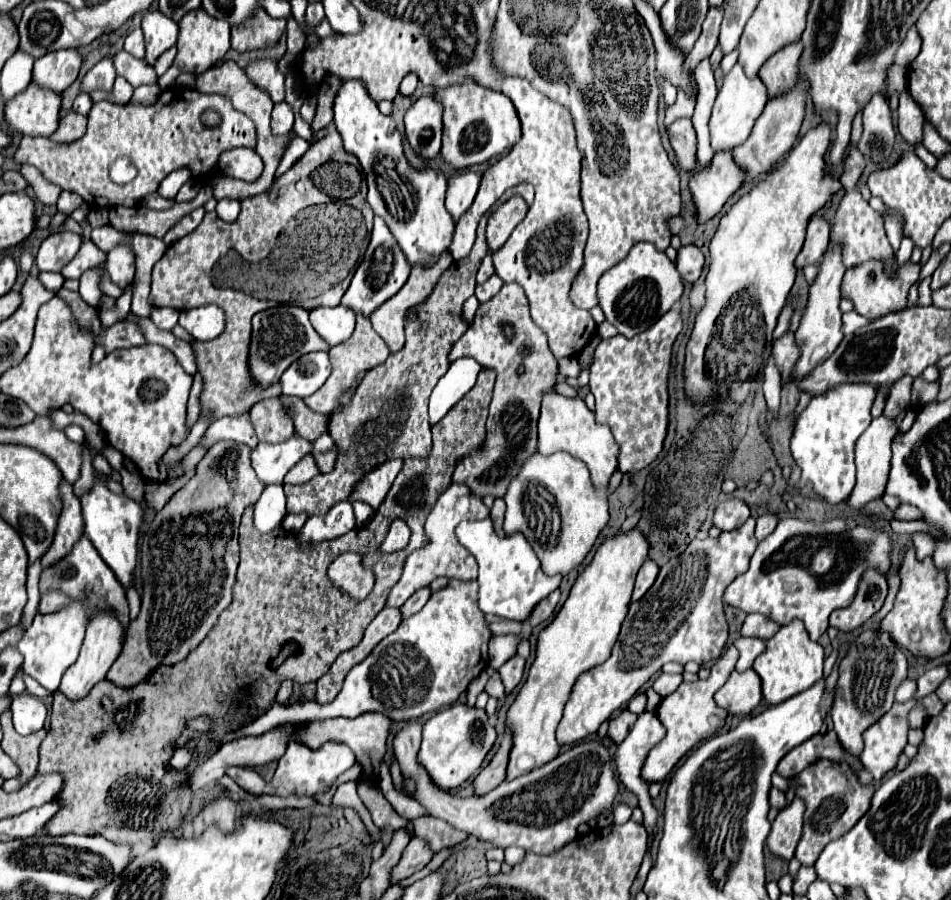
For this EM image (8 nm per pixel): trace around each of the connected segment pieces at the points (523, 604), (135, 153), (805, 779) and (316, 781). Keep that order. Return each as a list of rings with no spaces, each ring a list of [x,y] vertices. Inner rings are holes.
[[[491,515],[483,521],[459,523],[457,539],[475,555],[479,563],[479,607],[483,613],[525,621],[531,613],[531,607],[535,607],[539,599],[545,599],[561,583],[561,575],[551,577],[543,573],[539,557],[521,533],[499,537]]]
[[[171,87],[147,107],[97,101],[89,111],[87,133],[73,143],[55,143],[45,137],[23,137],[17,149],[17,163],[31,163],[49,183],[81,195],[91,207],[135,207],[143,197],[155,193],[163,177],[175,169],[191,165],[195,179],[211,175],[217,169],[221,151],[233,147],[255,147],[255,127],[251,119],[241,119],[241,113],[231,107],[231,101],[219,93]],[[207,109],[221,115],[217,127],[203,125],[201,113]],[[117,157],[129,157],[137,167],[137,177],[127,185],[117,185],[109,179],[109,167]]]
[[[821,759],[795,775],[795,795],[805,803],[803,835],[795,851],[795,857],[801,861],[801,865],[813,865],[827,841],[845,835],[865,815],[867,807],[871,805],[873,791],[873,785],[861,785],[857,781],[847,763],[829,759]]]
[[[293,741],[293,743],[289,743],[285,755],[279,759],[275,777],[271,782],[266,783],[254,769],[248,767],[231,767],[226,774],[240,787],[254,794],[279,795],[279,797],[289,797],[289,795],[315,797],[319,793],[329,791],[329,787],[335,783],[335,779],[355,763],[356,758],[353,751],[341,741],[325,741],[319,749],[309,749],[301,741]]]

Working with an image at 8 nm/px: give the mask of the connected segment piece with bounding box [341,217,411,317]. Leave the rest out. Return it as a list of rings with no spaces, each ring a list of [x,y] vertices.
[[[375,217],[375,225],[373,225],[373,231],[371,231],[371,243],[365,251],[361,265],[357,267],[357,271],[351,279],[349,289],[345,291],[345,295],[341,299],[341,305],[349,307],[355,313],[369,317],[377,307],[381,307],[387,299],[391,299],[405,285],[409,271],[411,271],[411,267],[405,261],[403,253],[399,251],[399,245],[395,243],[395,237],[387,229],[385,221],[381,217]]]

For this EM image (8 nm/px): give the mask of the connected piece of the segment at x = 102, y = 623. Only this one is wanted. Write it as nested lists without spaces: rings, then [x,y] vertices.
[[[113,609],[109,611],[95,611],[95,615],[91,617],[89,625],[87,625],[87,635],[81,647],[81,653],[77,657],[77,661],[65,671],[59,691],[63,691],[67,697],[71,699],[81,699],[85,697],[109,671],[109,667],[113,665],[113,661],[117,659],[121,647],[123,647],[123,639],[125,637],[125,627],[123,623],[117,619],[117,613]]]

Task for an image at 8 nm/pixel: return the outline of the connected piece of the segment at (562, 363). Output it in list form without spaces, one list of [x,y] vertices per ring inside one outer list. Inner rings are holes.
[[[563,357],[557,361],[559,363],[559,373],[565,375],[565,377],[571,377],[571,375],[577,375],[577,369],[579,369],[579,363],[575,357]]]

